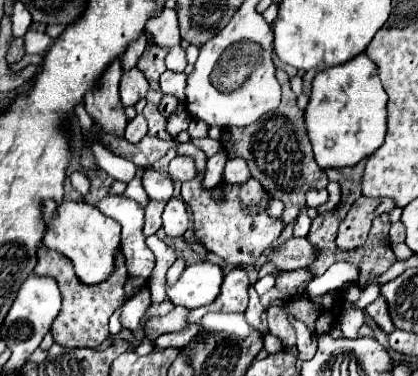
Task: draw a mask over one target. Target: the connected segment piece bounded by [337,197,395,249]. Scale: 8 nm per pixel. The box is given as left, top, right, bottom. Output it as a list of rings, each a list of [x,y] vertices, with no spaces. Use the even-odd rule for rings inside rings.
[[[359,197],[349,213],[345,215],[339,231],[337,231],[337,247],[339,249],[357,249],[357,245],[363,245],[371,227],[371,221],[377,215],[383,215],[387,211],[391,211],[395,205],[393,201],[385,199],[385,197],[377,197],[377,199],[367,199],[367,197]]]

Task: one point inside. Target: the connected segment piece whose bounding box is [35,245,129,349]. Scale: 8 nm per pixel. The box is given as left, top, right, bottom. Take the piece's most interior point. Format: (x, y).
(82, 322)

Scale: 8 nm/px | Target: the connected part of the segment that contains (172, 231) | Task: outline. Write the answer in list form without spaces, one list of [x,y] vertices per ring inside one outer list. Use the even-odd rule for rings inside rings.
[[[177,197],[167,201],[167,207],[163,211],[163,229],[169,237],[183,237],[183,233],[189,227],[189,215],[185,209],[185,203]]]

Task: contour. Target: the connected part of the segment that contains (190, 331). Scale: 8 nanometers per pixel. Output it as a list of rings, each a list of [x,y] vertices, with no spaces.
[[[199,323],[187,325],[181,331],[175,333],[165,333],[155,341],[155,349],[167,349],[167,347],[175,347],[175,349],[183,349],[185,345],[189,345],[189,341],[201,331]]]

